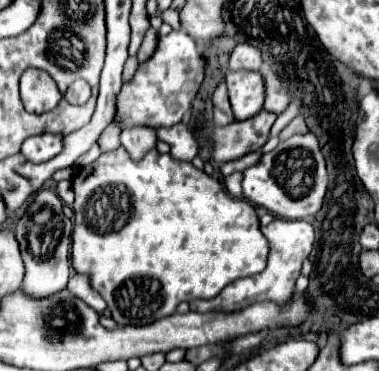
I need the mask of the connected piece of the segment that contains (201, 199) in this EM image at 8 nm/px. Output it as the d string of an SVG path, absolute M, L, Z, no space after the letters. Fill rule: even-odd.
M121 145L109 153L103 153L95 163L81 167L73 177L73 191L75 191L75 203L73 203L75 225L73 225L73 235L71 235L73 237L73 245L71 245L73 269L89 277L89 285L93 285L93 289L107 301L111 317L117 321L117 325L149 325L151 321L159 321L167 315L173 315L175 307L181 301L211 299L231 281L237 281L241 277L247 277L247 275L253 275L265 269L269 245L267 245L265 235L261 233L261 223L257 219L255 207L245 199L231 197L217 179L209 177L205 171L199 171L197 167L193 167L193 163L173 159L169 153L161 155L157 149L151 149L145 153L141 161L133 161L129 153L125 151L125 147Z

